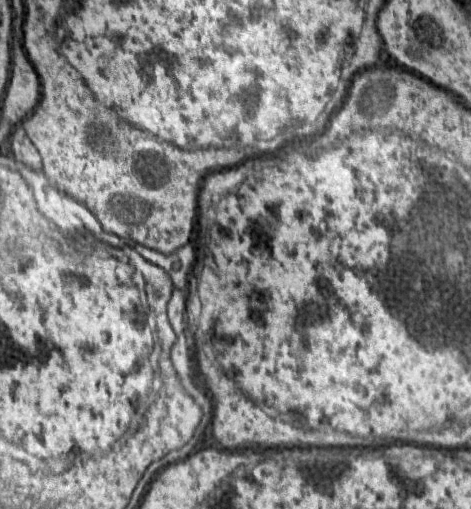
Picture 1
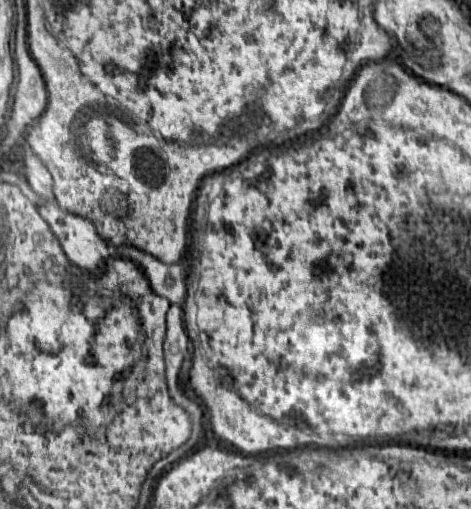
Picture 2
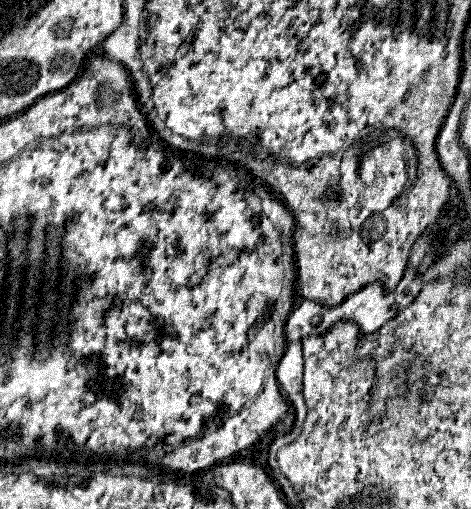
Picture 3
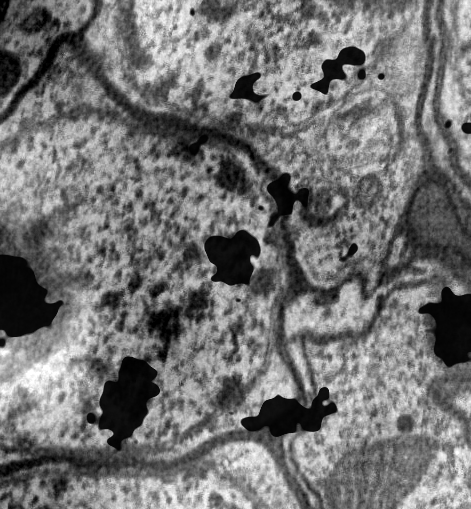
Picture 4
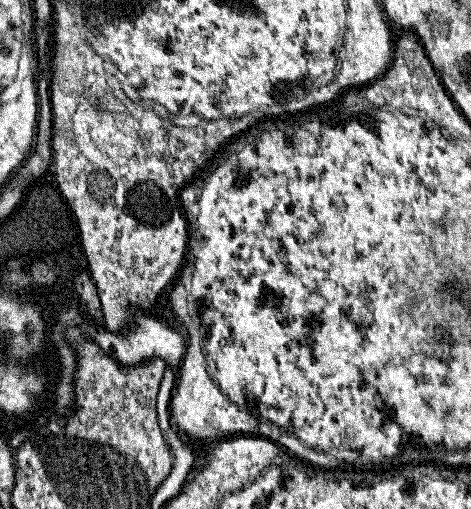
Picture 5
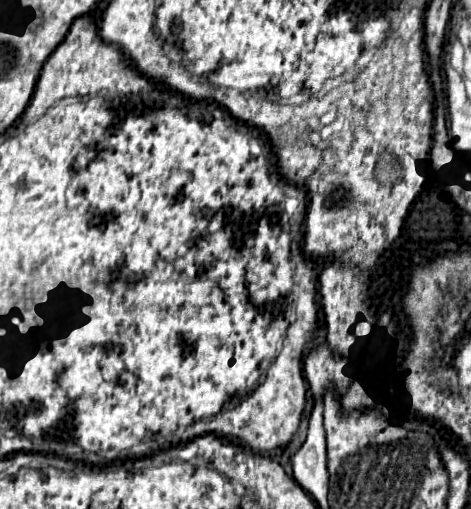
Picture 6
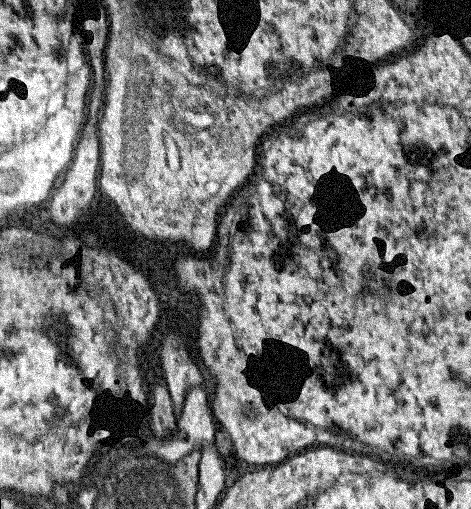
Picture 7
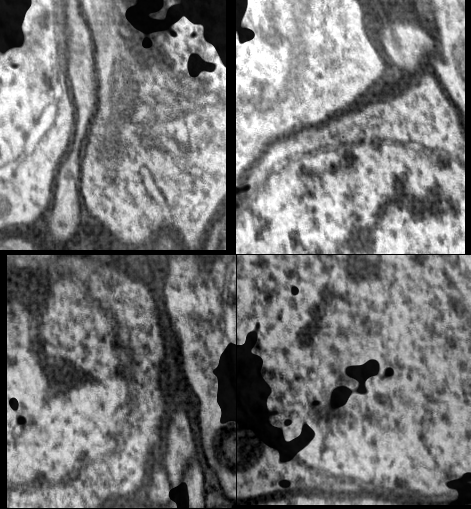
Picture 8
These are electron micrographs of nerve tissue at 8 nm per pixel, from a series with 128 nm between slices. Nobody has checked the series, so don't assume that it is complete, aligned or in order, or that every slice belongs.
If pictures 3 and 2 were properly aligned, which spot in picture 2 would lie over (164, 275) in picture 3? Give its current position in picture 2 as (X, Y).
(311, 260)

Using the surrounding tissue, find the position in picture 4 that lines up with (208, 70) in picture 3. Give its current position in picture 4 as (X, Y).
(186, 53)

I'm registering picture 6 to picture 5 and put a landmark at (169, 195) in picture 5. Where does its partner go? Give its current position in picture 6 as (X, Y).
(317, 188)

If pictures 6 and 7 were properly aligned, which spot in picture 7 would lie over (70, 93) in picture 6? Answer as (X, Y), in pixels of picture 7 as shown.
(453, 104)

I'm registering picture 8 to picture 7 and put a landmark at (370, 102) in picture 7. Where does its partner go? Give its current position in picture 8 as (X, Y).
(353, 141)

